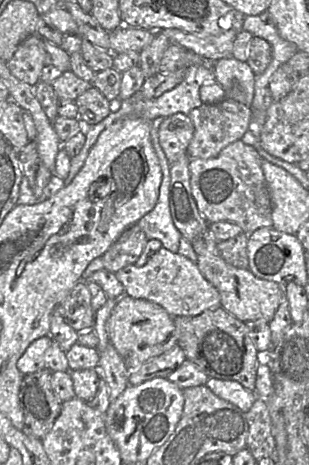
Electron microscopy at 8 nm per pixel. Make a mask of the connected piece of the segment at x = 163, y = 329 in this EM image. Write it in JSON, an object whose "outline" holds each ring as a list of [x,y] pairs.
{"outline":[[[124,294],[116,299],[108,321],[109,341],[122,357],[129,371],[177,345],[174,318],[156,303]]]}

